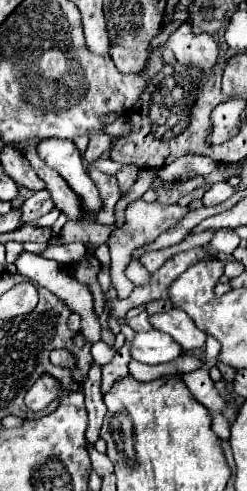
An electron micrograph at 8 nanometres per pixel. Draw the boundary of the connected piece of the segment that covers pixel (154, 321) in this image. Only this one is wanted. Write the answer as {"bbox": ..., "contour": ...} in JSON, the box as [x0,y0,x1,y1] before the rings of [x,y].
{"bbox":[149,309,205,351],"contour":[[[181,309],[155,313],[149,317],[149,323],[153,329],[171,335],[183,347],[183,351],[193,351],[205,345],[205,333],[199,331],[189,315]]]}

